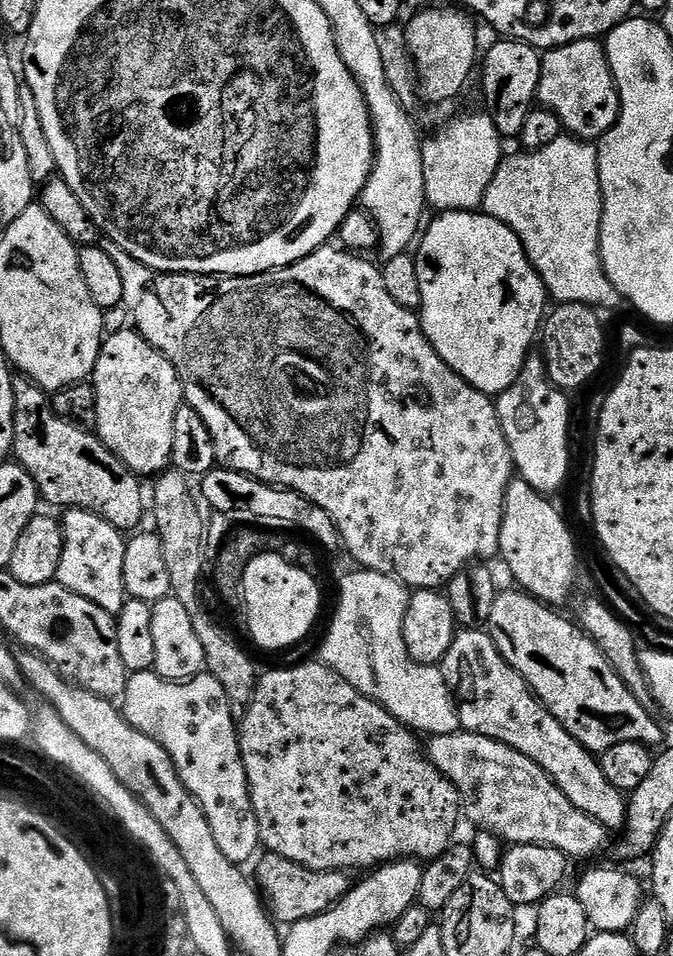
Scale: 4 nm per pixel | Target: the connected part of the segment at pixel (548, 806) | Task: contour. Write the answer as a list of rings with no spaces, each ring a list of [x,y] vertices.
[[[463,730],[445,736],[433,736],[427,742],[429,743],[426,744],[428,759],[460,791],[462,812],[466,820],[477,824],[485,833],[491,834],[509,845],[550,846],[554,850],[562,850],[564,855],[573,861],[598,855],[603,850],[604,843],[610,839],[608,829],[601,826],[596,820],[590,819],[582,810],[578,810],[578,806],[574,806],[570,802],[570,798],[566,798],[566,794],[562,794],[562,790],[558,790],[555,782],[533,760],[526,758],[526,754],[497,740]]]

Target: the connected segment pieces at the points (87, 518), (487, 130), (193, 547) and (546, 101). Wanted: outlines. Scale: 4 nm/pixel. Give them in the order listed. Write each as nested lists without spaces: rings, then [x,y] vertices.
[[[81,508],[67,509],[63,513],[62,523],[64,525],[64,549],[62,550],[62,562],[58,562],[55,583],[66,586],[66,590],[94,602],[94,606],[106,610],[114,618],[119,616],[126,599],[124,575],[122,574],[122,562],[126,562],[125,533],[110,526],[110,522],[98,518],[98,514],[87,512]]]
[[[483,111],[472,112],[469,116],[456,116],[445,128],[440,128],[432,137],[423,141],[422,174],[425,175],[425,198],[437,213],[470,212],[484,203],[484,195],[498,170],[502,159],[500,143],[502,137],[494,126],[492,117]]]
[[[162,472],[155,477],[153,484],[156,485],[152,492],[150,488],[150,516],[156,519],[154,531],[162,542],[162,555],[170,574],[171,595],[176,596],[182,606],[186,606],[190,622],[194,622],[194,630],[202,641],[202,651],[206,654],[204,667],[207,675],[222,682],[222,690],[226,690],[226,698],[232,703],[233,717],[243,717],[256,689],[256,664],[244,653],[243,646],[234,637],[227,636],[223,626],[215,624],[211,614],[202,605],[196,604],[200,600],[200,579],[204,576],[204,516],[200,513],[201,505],[198,500],[196,505],[196,500],[192,497],[189,477],[180,472]]]
[[[596,38],[547,49],[540,62],[536,95],[539,103],[559,118],[561,129],[577,140],[599,141],[620,117],[620,91],[616,89],[605,45]]]

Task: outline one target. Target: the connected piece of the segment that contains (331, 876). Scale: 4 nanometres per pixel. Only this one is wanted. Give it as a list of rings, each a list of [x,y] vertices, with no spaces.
[[[273,852],[261,855],[260,860],[261,865],[258,866],[254,877],[255,883],[262,889],[262,896],[269,913],[281,925],[284,923],[284,926],[291,926],[300,920],[322,914],[332,905],[337,904],[350,887],[348,872],[310,870],[298,862],[290,862],[290,858],[282,858]]]

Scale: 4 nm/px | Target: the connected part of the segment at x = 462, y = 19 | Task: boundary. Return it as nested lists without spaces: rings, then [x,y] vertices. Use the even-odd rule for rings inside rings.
[[[433,6],[417,11],[413,15],[416,17],[404,28],[408,55],[412,58],[418,77],[419,95],[423,99],[425,96],[432,104],[444,104],[454,99],[463,90],[472,67],[478,64],[477,21],[467,11],[453,8]]]

